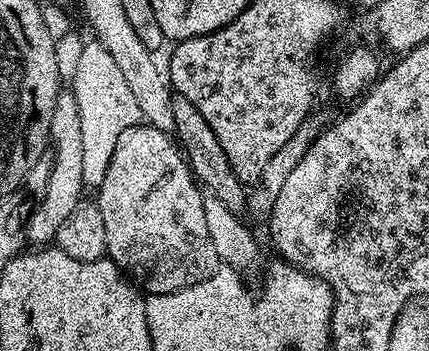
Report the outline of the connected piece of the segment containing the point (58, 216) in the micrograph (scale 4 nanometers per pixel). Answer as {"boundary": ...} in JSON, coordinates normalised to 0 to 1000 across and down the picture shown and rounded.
{"boundary":[[[166,254],[140,256],[133,276],[133,299],[124,311],[124,345],[119,348],[119,407],[124,410],[124,442],[128,430],[128,453],[117,456],[119,490],[110,507],[110,527],[96,547],[100,570],[84,584],[82,604],[72,615],[65,610],[58,624],[61,678],[70,689],[75,681],[82,689],[75,695],[82,698],[110,698],[126,684],[133,652],[152,641],[170,595],[184,587],[189,575],[184,553],[198,544],[189,493],[189,330],[182,319],[179,276]]]}

